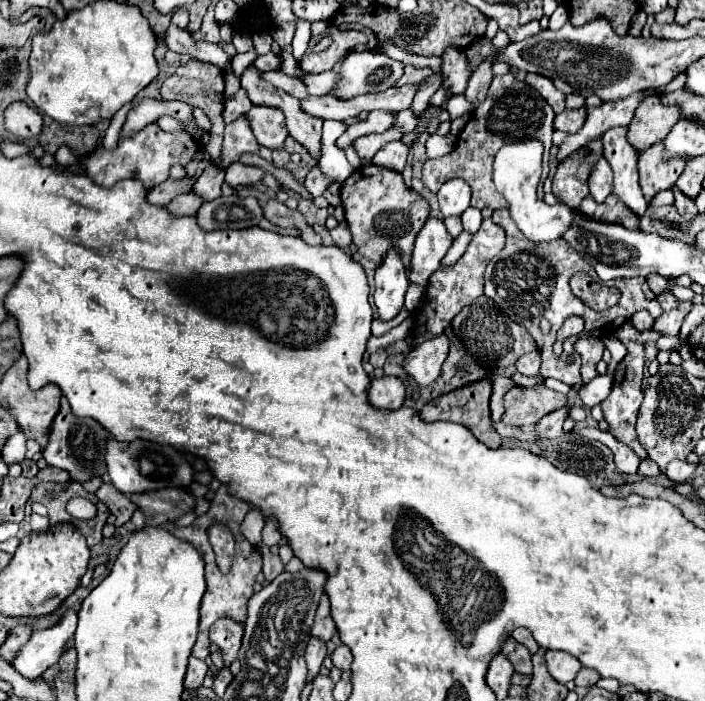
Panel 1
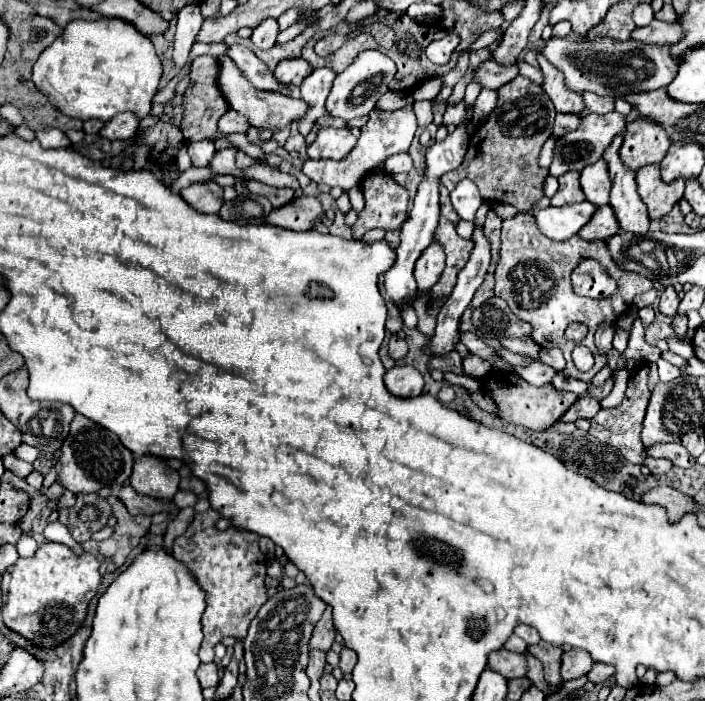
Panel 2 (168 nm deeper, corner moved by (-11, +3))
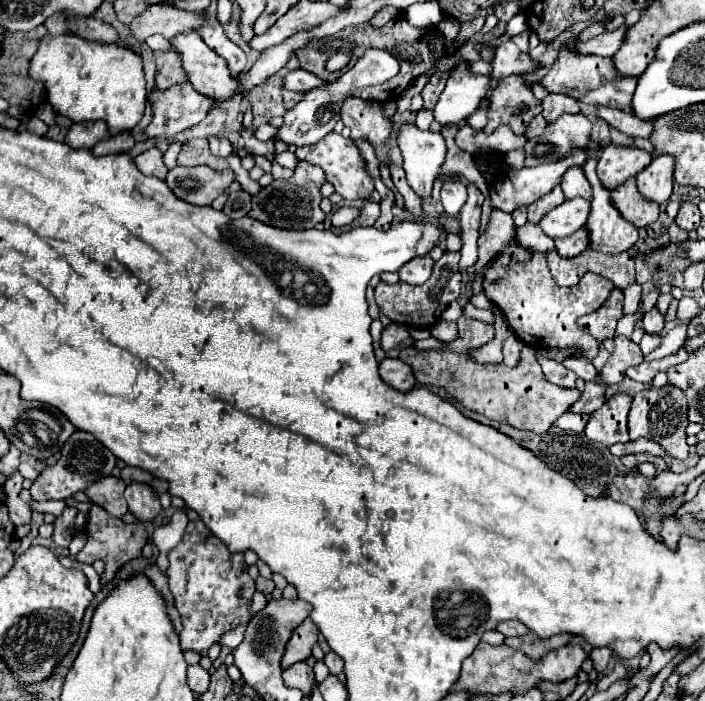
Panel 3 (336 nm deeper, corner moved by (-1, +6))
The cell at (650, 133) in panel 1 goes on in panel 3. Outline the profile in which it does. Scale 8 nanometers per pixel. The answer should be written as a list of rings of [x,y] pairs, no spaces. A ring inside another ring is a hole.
[[[606,145],[600,153],[596,173],[606,189],[616,189],[650,165],[652,157],[638,147]]]

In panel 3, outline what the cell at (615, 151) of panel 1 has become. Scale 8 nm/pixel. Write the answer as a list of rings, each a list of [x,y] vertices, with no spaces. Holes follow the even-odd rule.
[[[598,157],[590,159],[590,163],[586,163],[584,167],[584,175],[594,189],[592,211],[586,223],[586,231],[590,239],[588,247],[600,253],[616,255],[634,247],[634,243],[638,241],[638,229],[630,227],[630,223],[626,223],[626,219],[622,219],[618,211],[614,211],[614,205],[610,203],[610,191],[606,191],[602,183],[598,183],[596,159]]]

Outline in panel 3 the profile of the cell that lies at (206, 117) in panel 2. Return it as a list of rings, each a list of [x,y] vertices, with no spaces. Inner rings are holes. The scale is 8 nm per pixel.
[[[154,51],[154,59],[156,59],[156,85],[160,89],[168,89],[182,81],[188,81],[174,51]]]

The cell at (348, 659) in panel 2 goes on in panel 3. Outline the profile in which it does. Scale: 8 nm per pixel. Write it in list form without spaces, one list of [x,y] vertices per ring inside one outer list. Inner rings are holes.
[[[330,651],[330,653],[324,657],[324,663],[326,663],[326,667],[330,669],[330,673],[332,673],[332,675],[342,673],[342,669],[344,669],[344,661],[342,661],[342,657],[340,657],[340,655],[336,655],[334,651]]]

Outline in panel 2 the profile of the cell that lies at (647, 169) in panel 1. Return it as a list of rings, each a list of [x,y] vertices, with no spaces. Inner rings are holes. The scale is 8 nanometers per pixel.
[[[648,164],[636,172],[638,194],[648,206],[650,218],[662,218],[672,210],[672,206],[682,198],[684,180],[676,178],[674,182],[664,182],[660,176],[658,164]]]

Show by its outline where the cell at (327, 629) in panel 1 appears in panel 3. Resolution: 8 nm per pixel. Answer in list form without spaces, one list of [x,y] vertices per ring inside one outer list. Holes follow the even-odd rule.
[[[306,619],[302,625],[298,625],[292,631],[290,641],[286,643],[286,651],[280,661],[282,669],[288,669],[290,665],[294,665],[298,661],[308,659],[312,655],[312,645],[316,643],[316,639],[318,639],[318,629],[314,627],[312,619]]]

